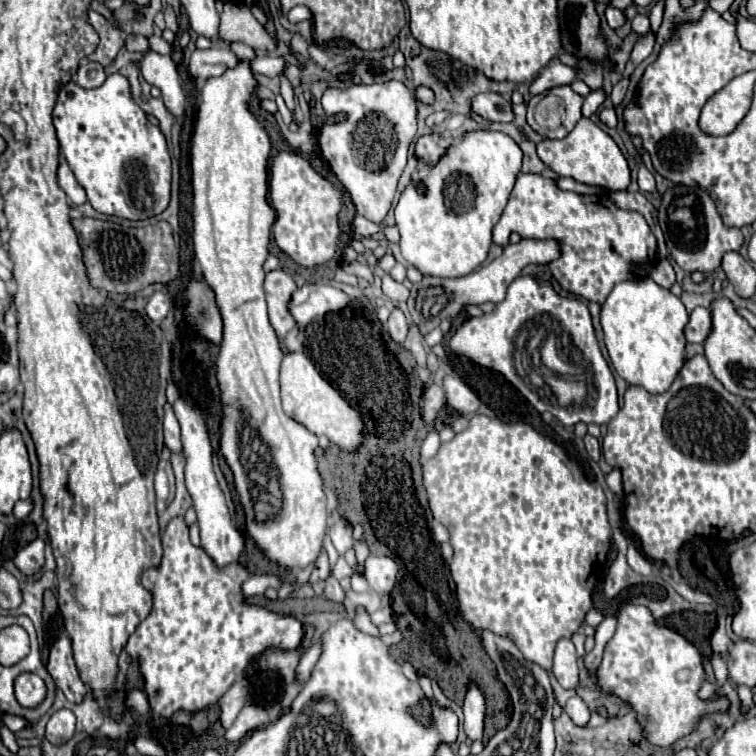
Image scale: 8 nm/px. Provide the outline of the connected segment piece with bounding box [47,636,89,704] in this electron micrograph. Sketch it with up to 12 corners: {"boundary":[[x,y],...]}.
{"boundary":[[69,636],[53,644],[47,670],[69,702],[83,702]]}

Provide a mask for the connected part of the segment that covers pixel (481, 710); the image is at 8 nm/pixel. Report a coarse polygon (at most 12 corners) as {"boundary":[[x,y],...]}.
{"boundary":[[469,682],[463,700],[465,734],[483,738],[485,694]]}

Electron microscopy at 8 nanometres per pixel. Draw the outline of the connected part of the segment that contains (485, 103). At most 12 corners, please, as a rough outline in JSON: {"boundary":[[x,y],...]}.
{"boundary":[[479,94],[471,106],[487,122],[513,122],[511,102]]}

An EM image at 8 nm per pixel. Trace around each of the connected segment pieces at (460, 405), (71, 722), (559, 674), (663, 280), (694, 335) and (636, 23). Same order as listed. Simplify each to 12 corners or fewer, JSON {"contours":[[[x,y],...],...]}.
{"contours":[[[445,376],[447,404],[475,414],[479,398],[457,376]],[[57,710],[45,738],[61,746],[75,734],[75,714]],[[569,638],[557,642],[553,676],[563,688],[579,682],[577,654]],[[659,260],[651,270],[659,286],[669,290],[675,282],[669,260]],[[695,308],[685,330],[687,342],[703,344],[713,330],[711,312]],[[637,14],[631,26],[639,38],[651,32],[649,18]]]}

